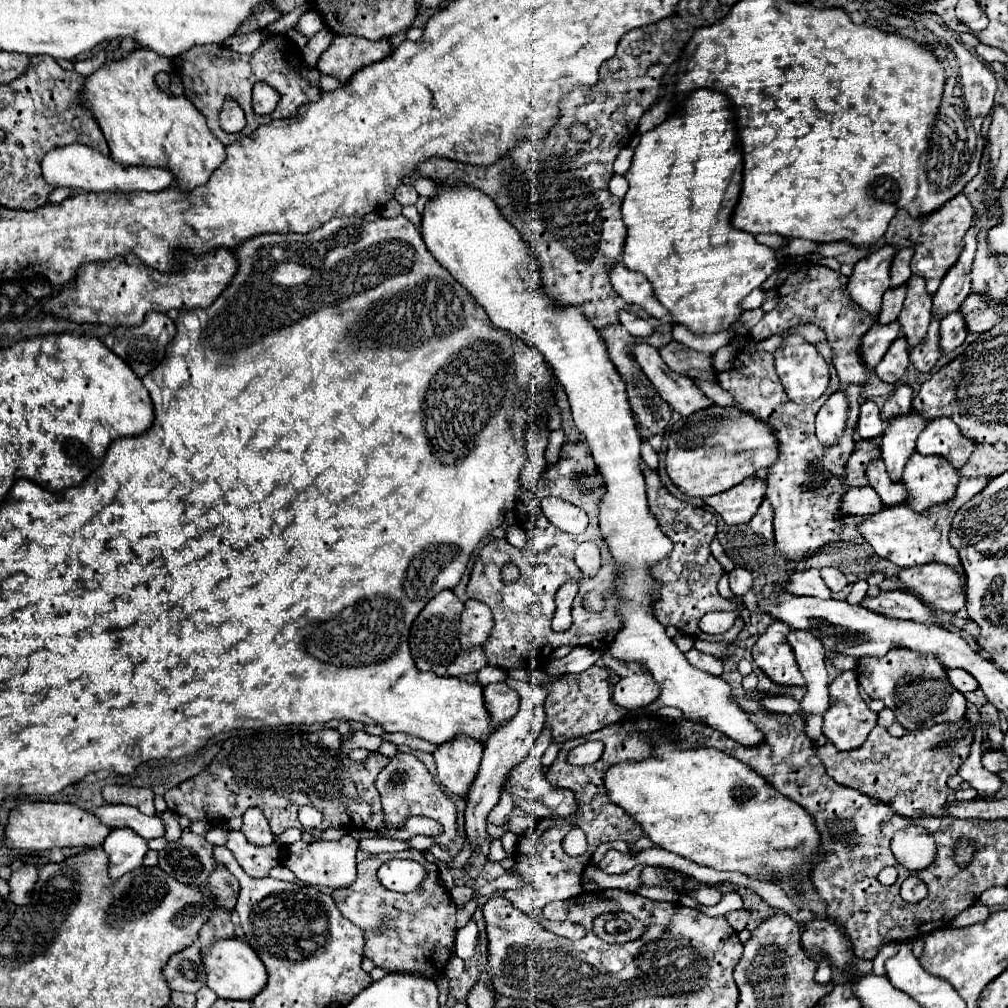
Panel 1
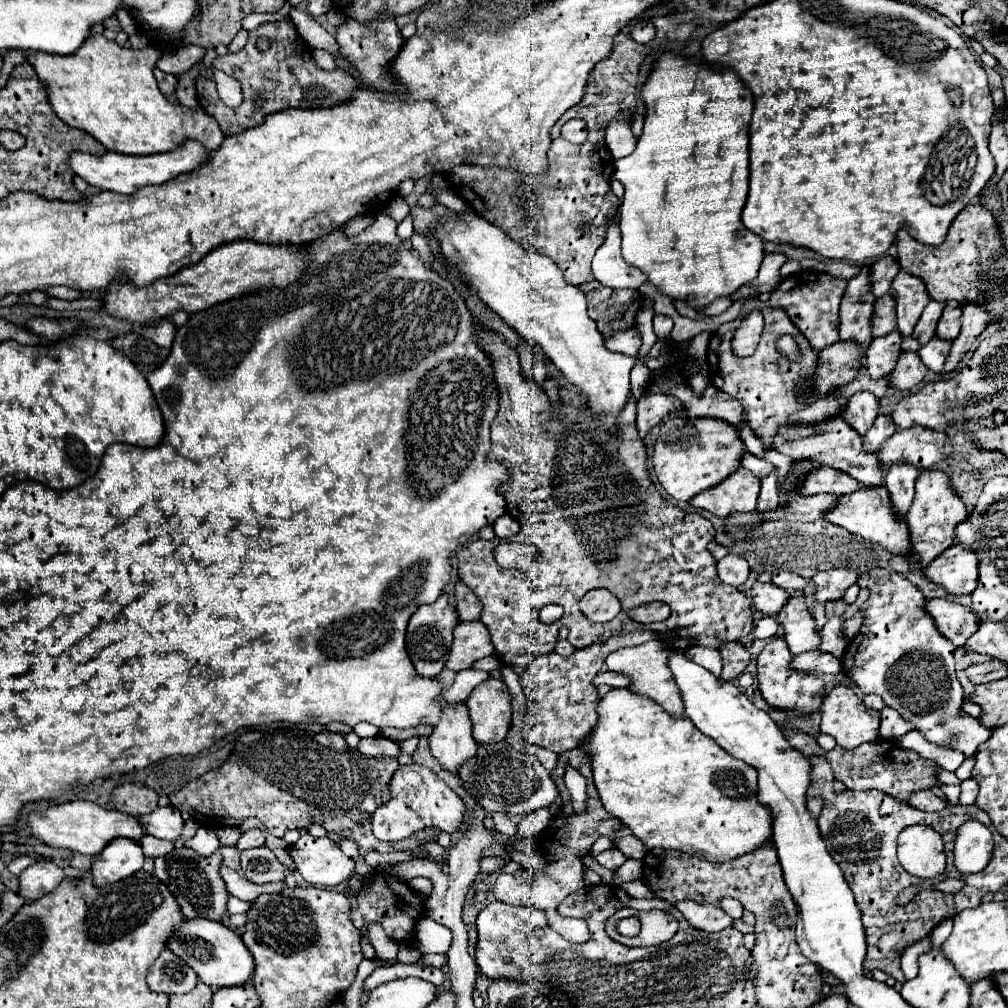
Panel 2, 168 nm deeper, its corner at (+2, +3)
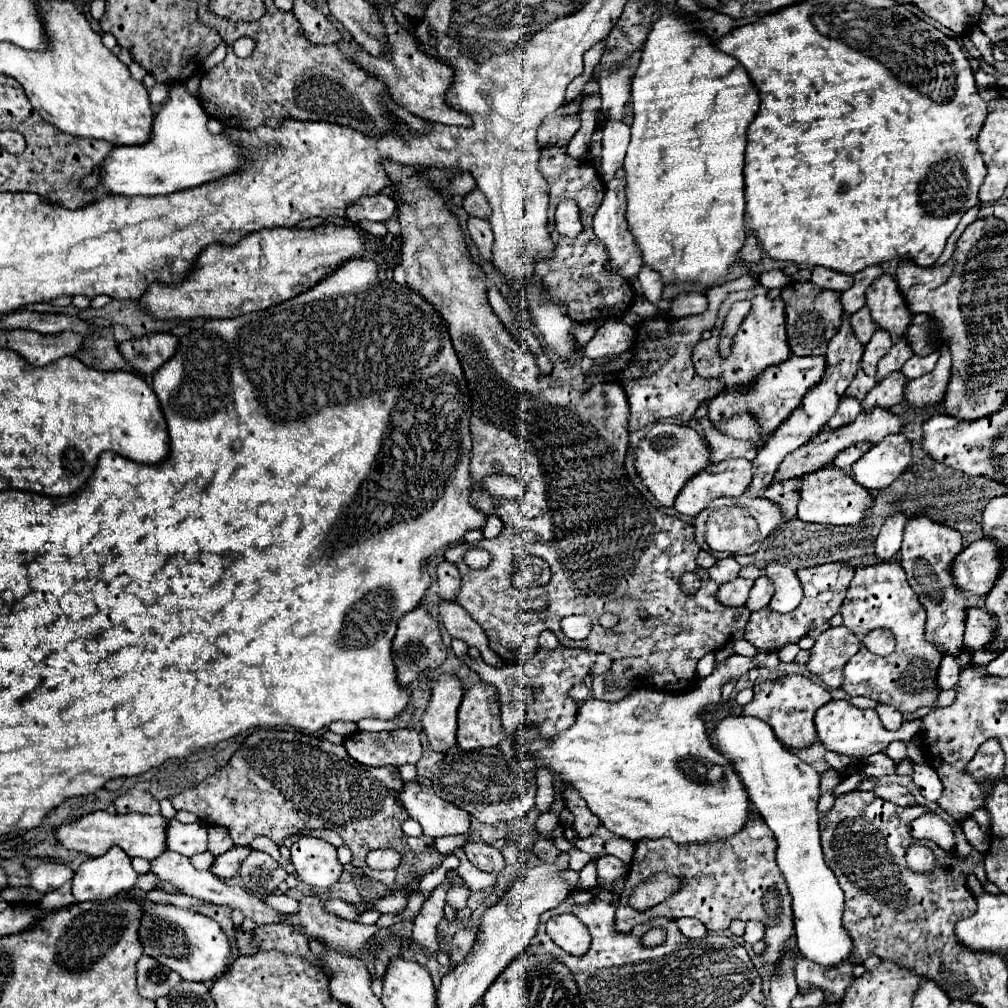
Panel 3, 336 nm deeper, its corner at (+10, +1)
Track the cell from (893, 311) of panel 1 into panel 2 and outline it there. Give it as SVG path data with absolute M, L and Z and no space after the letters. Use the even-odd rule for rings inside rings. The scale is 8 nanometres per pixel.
M889 294L875 300L873 316L871 316L871 332L873 336L885 336L895 330L895 304Z

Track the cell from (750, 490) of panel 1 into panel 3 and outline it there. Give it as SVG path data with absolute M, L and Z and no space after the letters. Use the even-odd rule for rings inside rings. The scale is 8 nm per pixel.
M731 458L721 464L709 464L709 468L699 472L695 480L691 480L691 484L679 492L673 508L685 516L699 516L699 512L715 498L743 496L749 484L751 462L743 458Z

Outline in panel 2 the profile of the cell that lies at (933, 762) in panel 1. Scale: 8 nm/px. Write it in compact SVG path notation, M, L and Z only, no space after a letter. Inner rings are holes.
M884 739L863 743L855 750L845 750L837 746L833 752L827 752L825 756L833 766L835 780L843 782L849 790L881 790L899 802L907 802L911 794L919 790L931 790L937 784L935 776L935 764L929 760L923 760L919 754L895 748L891 742Z

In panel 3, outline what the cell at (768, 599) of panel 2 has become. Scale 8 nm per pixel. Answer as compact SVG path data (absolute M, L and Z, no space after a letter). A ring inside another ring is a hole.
M738 577L737 580L719 586L717 598L725 606L743 606L749 598L749 590L753 588L753 580Z

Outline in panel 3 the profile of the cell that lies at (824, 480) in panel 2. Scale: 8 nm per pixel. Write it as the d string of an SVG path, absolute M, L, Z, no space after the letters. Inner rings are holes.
M797 476L797 478L789 478L789 480L775 480L771 482L771 486L767 486L767 490L763 492L765 498L777 502L783 512L785 512L785 520L791 520L795 518L795 508L801 500L801 494L799 494L799 484L805 480L807 476Z

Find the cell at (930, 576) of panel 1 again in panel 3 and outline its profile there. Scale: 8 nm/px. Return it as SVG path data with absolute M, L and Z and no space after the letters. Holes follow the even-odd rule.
M985 538L965 546L951 562L953 582L965 594L983 596L989 592L999 570L1001 560L997 556L997 548L991 540Z

